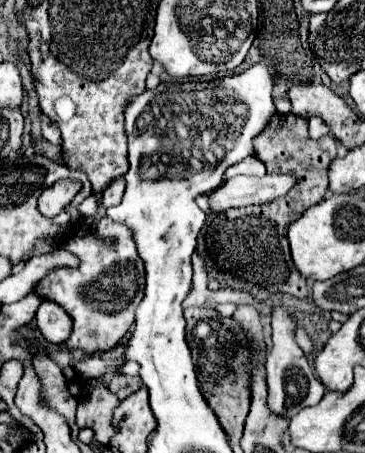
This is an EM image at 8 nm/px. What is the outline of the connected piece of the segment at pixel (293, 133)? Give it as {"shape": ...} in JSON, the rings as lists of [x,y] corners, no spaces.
{"shape":[[[275,114],[267,128],[255,138],[255,158],[261,160],[269,172],[285,172],[295,176],[295,186],[287,196],[273,200],[273,204],[259,204],[241,208],[241,212],[217,214],[207,232],[205,246],[213,262],[229,274],[237,274],[247,282],[259,284],[269,292],[293,294],[297,298],[307,296],[307,280],[297,272],[287,242],[287,228],[295,222],[309,206],[323,200],[327,190],[327,168],[337,156],[337,140],[333,134],[321,140],[311,140],[307,134],[307,120],[295,114]]]}

